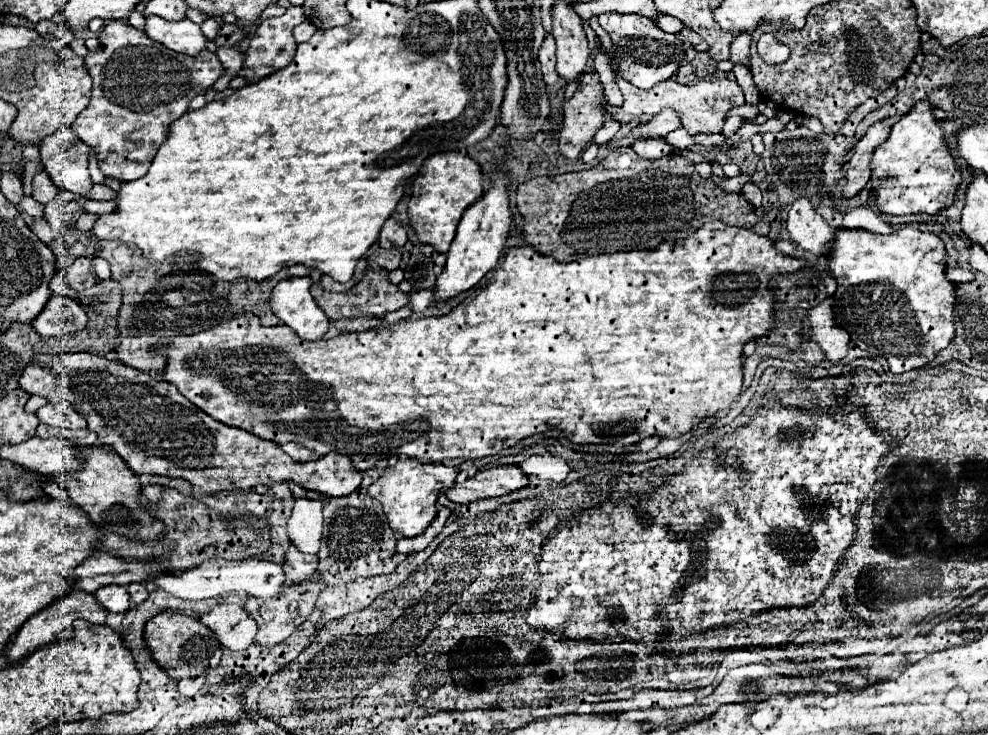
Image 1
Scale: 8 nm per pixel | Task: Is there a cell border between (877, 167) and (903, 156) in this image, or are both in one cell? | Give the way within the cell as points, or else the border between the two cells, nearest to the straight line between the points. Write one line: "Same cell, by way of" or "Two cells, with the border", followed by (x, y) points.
Same cell, by way of (882, 158)

